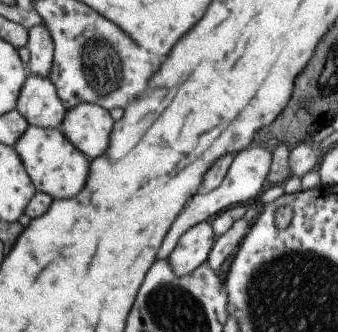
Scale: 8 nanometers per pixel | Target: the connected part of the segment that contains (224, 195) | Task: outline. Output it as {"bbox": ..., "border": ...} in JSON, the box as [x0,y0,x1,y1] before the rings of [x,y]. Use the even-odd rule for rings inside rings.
{"bbox":[157,148,272,258],"border":[[[245,148],[241,152],[237,152],[229,164],[229,170],[221,182],[221,186],[217,190],[211,190],[211,192],[205,192],[205,194],[195,194],[193,196],[193,202],[189,200],[189,204],[185,204],[185,208],[181,210],[181,214],[173,220],[169,232],[165,234],[163,238],[163,244],[157,252],[157,258],[168,258],[169,253],[173,250],[176,245],[177,239],[183,234],[188,228],[191,228],[194,224],[201,221],[206,221],[212,214],[223,212],[233,204],[247,204],[248,200],[257,196],[259,192],[264,191],[267,187],[266,176],[270,169],[272,161],[272,154],[264,148]]]}

